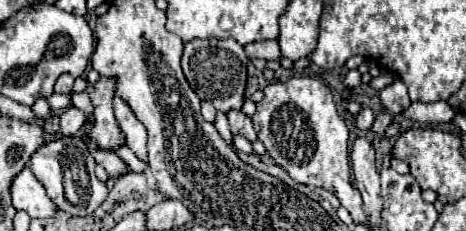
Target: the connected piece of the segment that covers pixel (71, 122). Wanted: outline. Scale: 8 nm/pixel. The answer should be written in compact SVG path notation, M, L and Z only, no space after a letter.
M69 106L69 108L59 116L61 134L63 134L63 136L79 136L85 120L87 120L85 112L77 110L75 106Z

